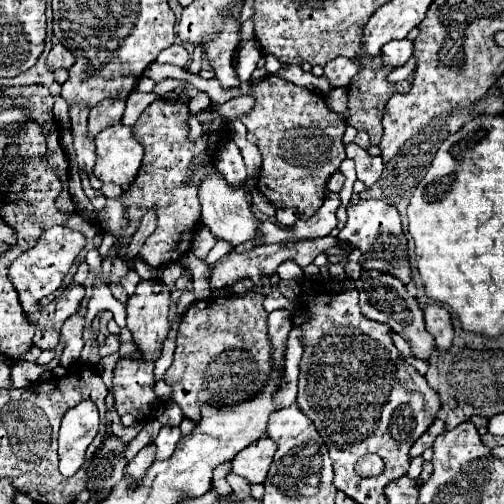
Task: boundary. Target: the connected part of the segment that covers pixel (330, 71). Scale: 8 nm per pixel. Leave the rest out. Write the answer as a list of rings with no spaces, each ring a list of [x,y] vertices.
[[[338,57],[336,61],[330,61],[324,65],[324,75],[328,77],[332,87],[348,87],[352,77],[358,75],[364,67],[364,59],[342,59]]]

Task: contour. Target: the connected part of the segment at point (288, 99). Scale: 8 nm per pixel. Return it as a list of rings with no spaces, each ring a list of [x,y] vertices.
[[[268,75],[258,83],[246,81],[236,89],[236,95],[252,95],[256,101],[250,113],[240,115],[240,121],[256,135],[262,153],[258,189],[276,209],[294,207],[300,219],[310,219],[324,201],[324,183],[346,159],[342,143],[346,119],[334,113],[320,93],[298,87],[276,75]]]

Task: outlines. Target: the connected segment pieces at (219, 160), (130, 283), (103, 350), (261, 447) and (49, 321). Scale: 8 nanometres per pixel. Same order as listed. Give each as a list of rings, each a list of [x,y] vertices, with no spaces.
[[[228,139],[214,155],[214,167],[228,179],[232,185],[244,185],[246,181],[246,169],[242,161],[242,153],[238,145]]]
[[[128,267],[128,273],[120,279],[120,285],[124,287],[124,291],[126,291],[128,295],[134,295],[134,287],[138,285],[138,281],[140,281],[138,273],[136,273],[134,269],[130,269],[130,267]]]
[[[110,334],[105,344],[99,347],[99,357],[103,358],[109,356],[119,350],[121,343],[115,335]]]
[[[258,439],[232,459],[232,473],[244,477],[248,483],[264,483],[274,451],[276,445],[272,443],[272,439]]]
[[[72,283],[66,289],[62,289],[62,293],[42,309],[36,305],[32,309],[26,309],[26,303],[22,303],[24,311],[30,317],[34,317],[34,323],[36,323],[36,337],[34,337],[36,347],[40,349],[56,347],[58,333],[60,333],[64,319],[76,313],[76,307],[80,307],[84,291],[86,291],[84,285]]]

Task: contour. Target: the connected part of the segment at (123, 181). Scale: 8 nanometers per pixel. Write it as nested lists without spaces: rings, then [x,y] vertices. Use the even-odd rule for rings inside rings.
[[[112,125],[96,135],[94,175],[104,183],[128,187],[142,165],[142,145],[126,125]]]

